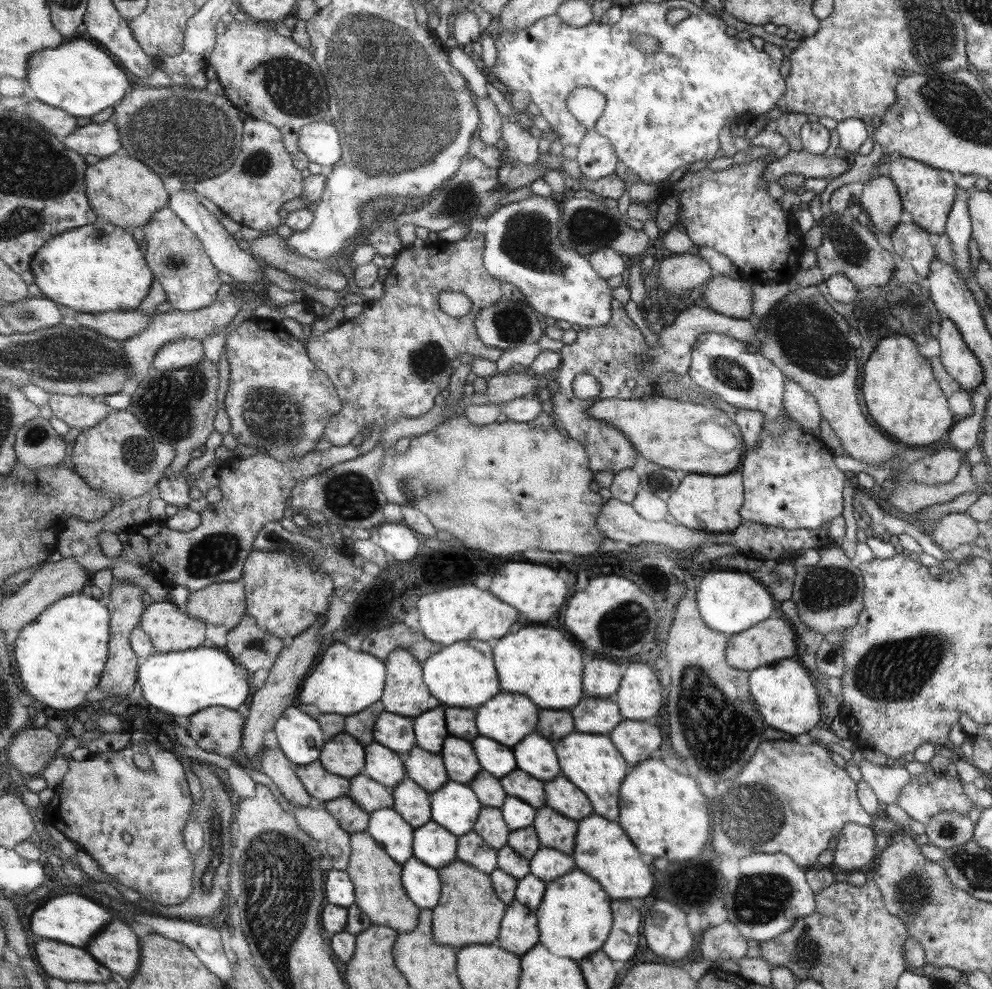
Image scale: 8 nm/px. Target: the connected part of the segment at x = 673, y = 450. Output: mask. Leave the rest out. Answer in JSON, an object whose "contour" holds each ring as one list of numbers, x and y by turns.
{"contour":[[639,396,629,400,607,398,596,400,586,413,614,426,641,458,669,470,681,470,685,475,730,473,737,468,743,452,739,430,712,404,695,404,663,396]]}

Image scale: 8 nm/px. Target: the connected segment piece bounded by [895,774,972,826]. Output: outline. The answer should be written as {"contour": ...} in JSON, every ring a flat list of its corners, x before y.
{"contour":[[935,774,935,778,932,783,921,785,912,776,910,782,899,791,895,802,909,819,924,826,935,813,954,810,965,816,972,806,958,779,951,781,945,774]]}

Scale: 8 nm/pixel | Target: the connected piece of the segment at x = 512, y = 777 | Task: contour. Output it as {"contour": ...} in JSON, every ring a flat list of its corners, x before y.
{"contour":[[516,768,513,772,502,776,501,785,508,795,523,798,523,802,530,804,535,809,541,808,545,804,541,782,525,771]]}

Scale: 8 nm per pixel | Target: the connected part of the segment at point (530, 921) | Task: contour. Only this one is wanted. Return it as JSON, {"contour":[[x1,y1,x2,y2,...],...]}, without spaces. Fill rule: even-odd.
{"contour":[[523,903,507,905,499,925,496,945,519,957,538,942,537,915]]}

